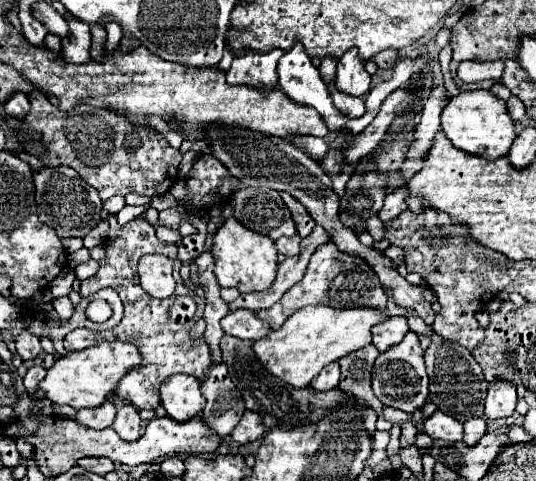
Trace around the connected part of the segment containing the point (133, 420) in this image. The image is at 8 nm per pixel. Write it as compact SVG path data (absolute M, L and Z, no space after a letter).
M123 404L117 410L115 422L111 428L123 438L123 440L137 440L141 436L141 418L133 404Z

